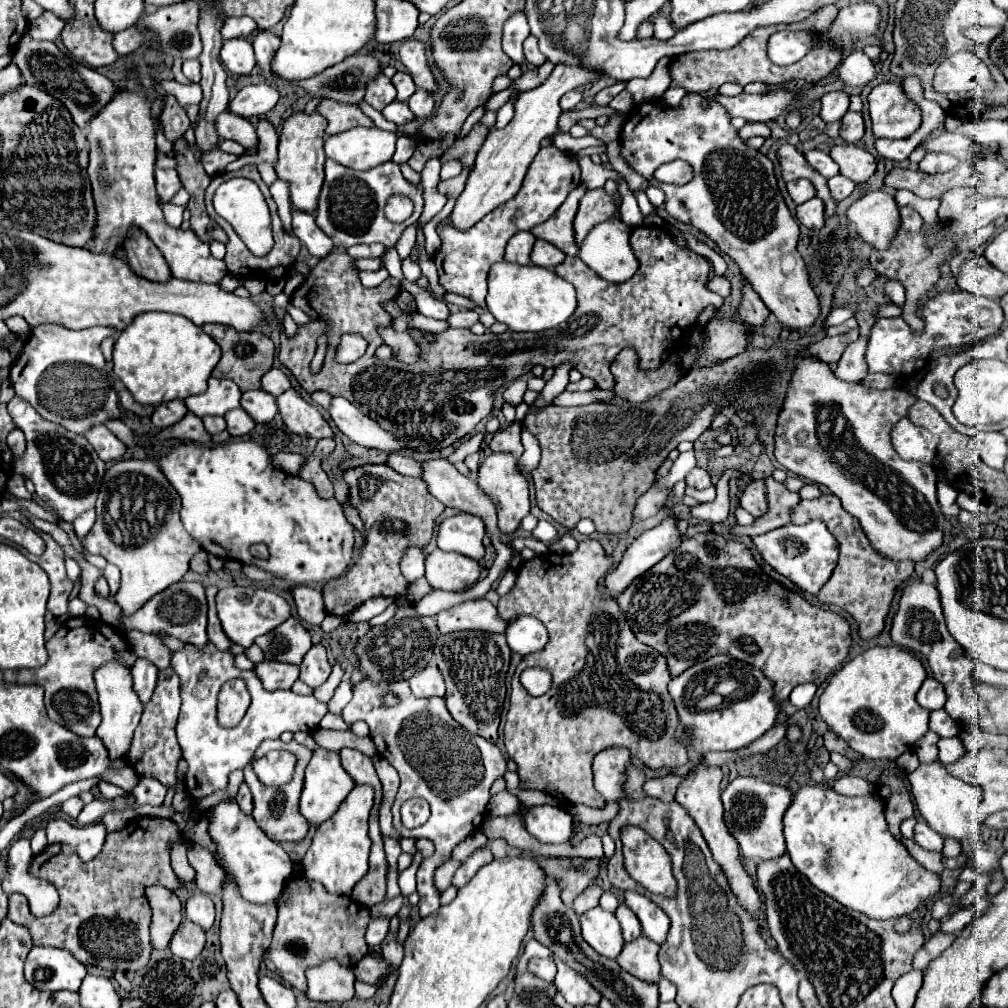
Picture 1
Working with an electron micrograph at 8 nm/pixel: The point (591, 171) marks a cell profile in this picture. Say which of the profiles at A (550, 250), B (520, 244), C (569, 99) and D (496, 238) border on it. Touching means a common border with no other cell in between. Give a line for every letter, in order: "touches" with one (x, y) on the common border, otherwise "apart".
A: apart
B: apart
C: apart
D: touches (579, 169)

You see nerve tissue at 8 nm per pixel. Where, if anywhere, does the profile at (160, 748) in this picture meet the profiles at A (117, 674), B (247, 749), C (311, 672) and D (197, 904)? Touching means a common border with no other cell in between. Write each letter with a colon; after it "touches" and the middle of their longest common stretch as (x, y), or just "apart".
A: touches (134, 730)
B: touches (179, 710)
C: apart
D: apart

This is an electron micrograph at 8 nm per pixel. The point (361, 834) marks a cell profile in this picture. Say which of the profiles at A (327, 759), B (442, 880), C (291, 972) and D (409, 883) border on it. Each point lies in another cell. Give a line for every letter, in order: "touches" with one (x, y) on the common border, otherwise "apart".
A: touches (338, 807)
B: apart
C: touches (323, 886)
D: apart

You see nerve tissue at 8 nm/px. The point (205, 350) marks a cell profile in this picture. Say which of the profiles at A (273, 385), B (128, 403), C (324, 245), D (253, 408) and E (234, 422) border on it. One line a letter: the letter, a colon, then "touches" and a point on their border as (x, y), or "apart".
A: apart
B: touches (135, 399)
C: apart
D: apart
E: apart

